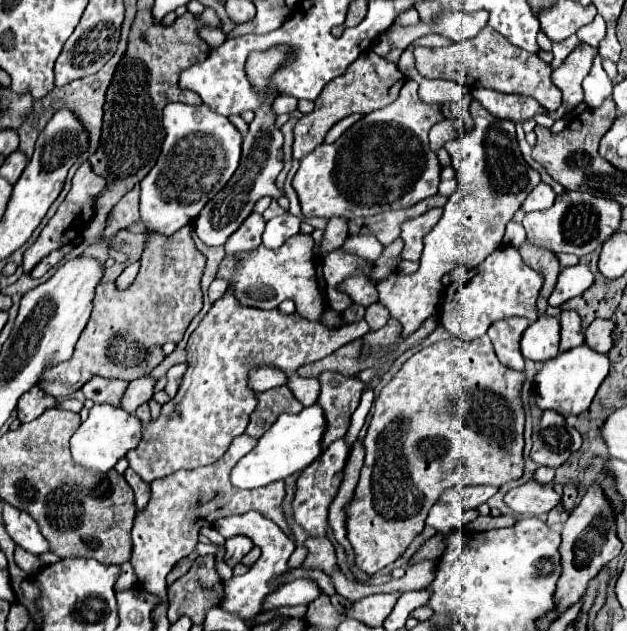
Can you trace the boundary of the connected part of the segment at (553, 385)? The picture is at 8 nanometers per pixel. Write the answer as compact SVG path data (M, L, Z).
M586 344L576 346L574 350L560 352L556 358L546 360L542 370L534 376L536 394L538 394L536 406L540 410L556 410L562 416L566 416L566 414L578 416L578 414L586 412L598 386L608 376L608 368L610 368L608 358L600 352L594 352Z

